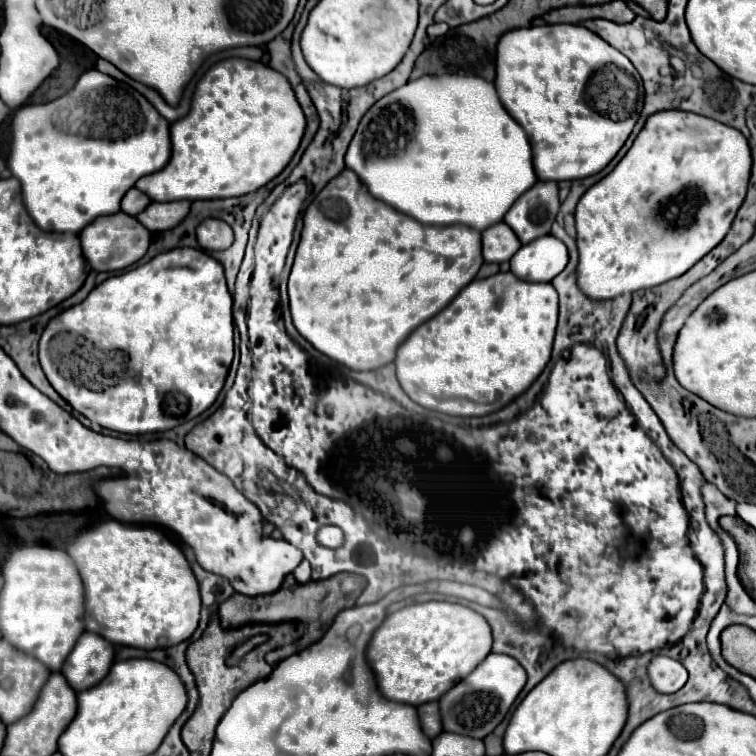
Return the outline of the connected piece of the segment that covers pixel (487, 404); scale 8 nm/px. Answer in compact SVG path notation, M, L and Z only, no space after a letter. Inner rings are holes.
M498 272L490 278L484 280L472 280L466 288L460 290L460 294L442 310L438 312L434 318L430 318L428 322L424 322L422 326L418 326L408 340L398 348L396 352L396 376L400 386L404 388L404 392L420 406L434 410L434 412L442 412L442 414L450 414L450 416L486 416L492 412L498 412L500 408L504 408L506 404L510 404L516 396L520 396L522 392L526 392L530 388L530 384L540 376L540 372L544 370L544 366L550 360L550 352L552 352L552 340L554 340L554 330L556 330L556 320L558 320L558 294L554 290L552 284L534 284L534 282L524 282L518 280L512 272Z

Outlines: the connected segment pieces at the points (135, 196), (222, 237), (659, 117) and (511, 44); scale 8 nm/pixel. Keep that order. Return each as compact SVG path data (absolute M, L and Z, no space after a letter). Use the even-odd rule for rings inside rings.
M130 188L126 192L126 196L122 198L122 212L130 214L130 216L138 216L150 202L152 200L144 192L140 192L138 188Z
M210 218L210 220L204 220L200 226L198 226L198 244L208 250L208 252L214 252L214 250L226 250L232 242L234 242L234 232L232 228L222 222L222 220L216 220L216 218Z
M662 110L650 116L618 166L588 188L576 206L576 242L580 252L578 286L582 292L608 300L664 284L688 272L728 234L746 196L750 166L748 140L736 128L684 110Z
M574 24L506 32L496 50L494 86L508 114L526 130L538 180L556 182L598 174L628 140L644 96L632 62L598 34ZM612 68L616 76L610 76Z

